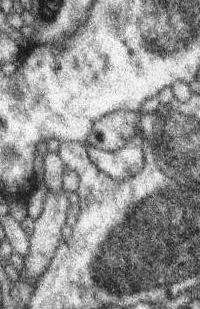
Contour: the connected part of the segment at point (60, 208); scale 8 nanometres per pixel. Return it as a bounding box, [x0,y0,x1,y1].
[22,191,72,289]

